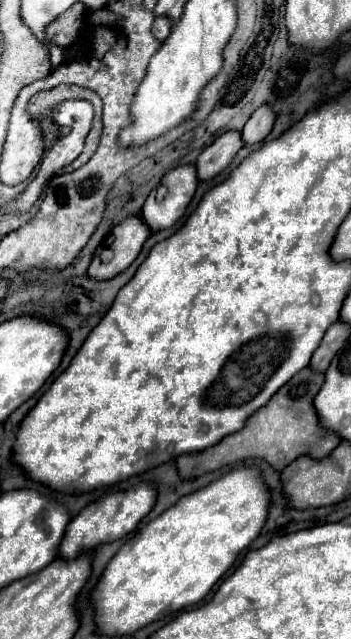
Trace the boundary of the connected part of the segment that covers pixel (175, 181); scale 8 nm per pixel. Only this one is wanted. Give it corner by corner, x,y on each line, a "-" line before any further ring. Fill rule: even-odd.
193,165
173,169
163,177
161,185
167,187
165,199
157,203
155,191
151,191
141,209
141,219
149,225
153,233
159,229
173,227
185,215
187,205
197,189
197,177
193,173

